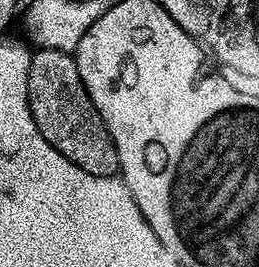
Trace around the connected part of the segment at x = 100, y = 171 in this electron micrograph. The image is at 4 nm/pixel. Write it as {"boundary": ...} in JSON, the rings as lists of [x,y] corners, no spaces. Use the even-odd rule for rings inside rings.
{"boundary":[[[40,48],[33,53],[28,69],[28,103],[30,112],[36,113],[34,124],[38,124],[38,132],[42,132],[45,140],[62,152],[66,160],[78,164],[82,172],[110,178],[119,171],[120,161],[114,140],[94,108],[78,76],[75,57],[69,51]]]}

